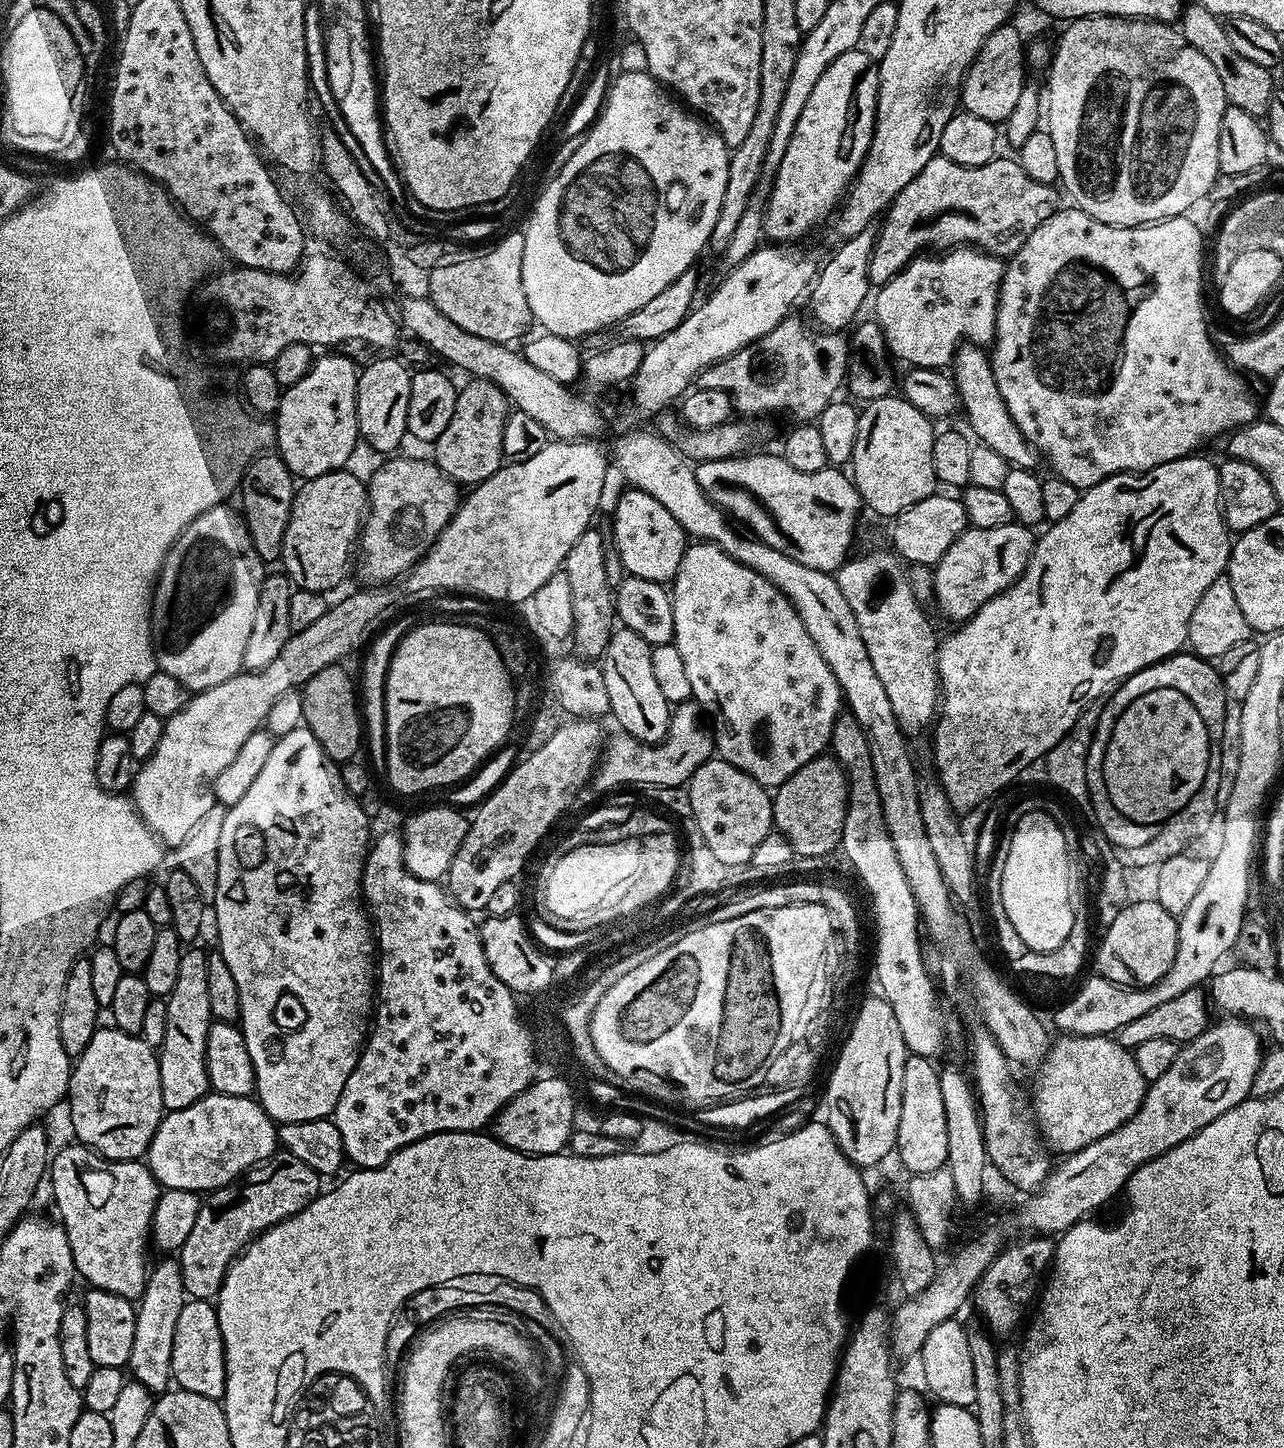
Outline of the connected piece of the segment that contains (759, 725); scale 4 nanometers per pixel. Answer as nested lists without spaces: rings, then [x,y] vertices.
[[[692,542],[685,547],[684,556],[676,575],[670,584],[672,598],[672,613],[674,614],[674,630],[672,631],[674,643],[678,654],[682,654],[682,662],[686,666],[686,675],[690,678],[690,690],[692,700],[700,703],[710,715],[716,719],[714,727],[714,748],[719,759],[730,762],[738,770],[750,774],[758,783],[763,784],[769,790],[775,790],[785,784],[795,772],[807,769],[807,764],[829,747],[832,738],[832,725],[842,708],[842,693],[834,674],[830,674],[830,666],[826,666],[826,658],[818,654],[818,646],[806,634],[802,626],[800,616],[795,608],[788,602],[788,597],[781,594],[771,582],[764,576],[760,576],[754,570],[745,568],[737,560],[728,556],[723,547],[716,542]]]

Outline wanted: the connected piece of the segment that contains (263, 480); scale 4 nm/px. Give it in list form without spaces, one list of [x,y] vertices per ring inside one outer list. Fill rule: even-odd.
[[[261,454],[249,464],[248,469],[244,471],[243,478],[240,479],[238,489],[241,504],[239,504],[239,507],[242,509],[244,524],[248,528],[254,550],[260,555],[260,559],[265,562],[275,561],[279,557],[294,495],[292,473],[289,472],[279,455],[268,455]]]

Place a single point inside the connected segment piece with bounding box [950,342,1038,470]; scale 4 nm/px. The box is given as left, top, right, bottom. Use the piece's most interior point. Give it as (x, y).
(971, 370)

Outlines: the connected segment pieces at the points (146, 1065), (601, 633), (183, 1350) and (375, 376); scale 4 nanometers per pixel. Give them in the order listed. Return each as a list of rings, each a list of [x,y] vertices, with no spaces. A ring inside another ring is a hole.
[[[97,1027],[83,1052],[75,1057],[66,1104],[79,1143],[99,1152],[105,1161],[140,1160],[166,1115],[160,1061],[143,1035],[107,1027]]]
[[[581,538],[574,547],[568,552],[568,557],[564,559],[562,565],[563,575],[568,578],[568,585],[571,588],[571,602],[574,608],[574,622],[572,643],[584,650],[588,655],[596,657],[607,648],[609,638],[614,628],[615,609],[612,605],[614,596],[613,589],[608,589],[608,564],[604,561],[604,548],[596,540],[588,540],[589,538]]]
[[[185,1299],[182,1312],[178,1314],[178,1326],[174,1330],[172,1379],[188,1392],[223,1401],[226,1390],[224,1339],[212,1300]]]
[[[376,360],[359,369],[356,378],[356,426],[358,436],[376,452],[392,454],[408,436],[406,410],[410,406],[412,372],[400,360]]]

